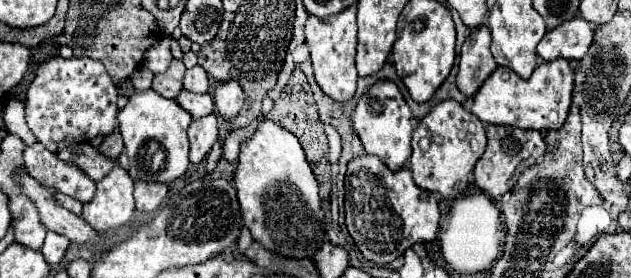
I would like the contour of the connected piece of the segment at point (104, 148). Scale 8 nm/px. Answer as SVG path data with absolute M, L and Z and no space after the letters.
M115 130L113 134L105 136L105 140L99 146L99 152L109 156L109 158L117 158L123 152L123 140L121 140L121 132Z

